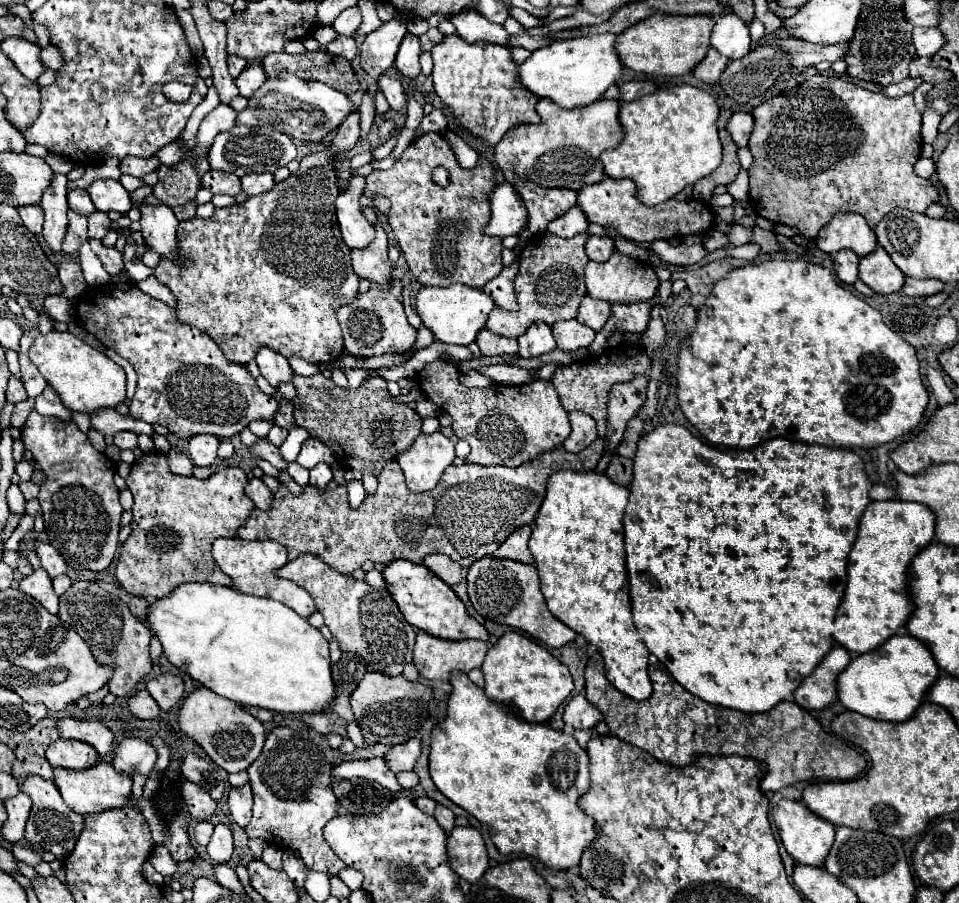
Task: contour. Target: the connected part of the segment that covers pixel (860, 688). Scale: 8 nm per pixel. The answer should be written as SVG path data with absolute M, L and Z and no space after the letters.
M895 635L881 647L851 659L845 673L837 677L837 699L849 711L871 719L899 723L913 717L937 677L939 667L929 649L911 635Z

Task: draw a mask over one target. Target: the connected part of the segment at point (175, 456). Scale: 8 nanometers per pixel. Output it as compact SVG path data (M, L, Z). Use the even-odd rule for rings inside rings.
M171 449L171 451L167 453L167 463L169 463L171 473L175 473L175 475L185 475L185 477L189 477L191 471L193 471L193 465L191 465L189 457L187 457L185 453L177 451L177 449Z

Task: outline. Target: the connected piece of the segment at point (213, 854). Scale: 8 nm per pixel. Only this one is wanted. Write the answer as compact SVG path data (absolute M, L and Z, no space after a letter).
M215 825L215 833L207 845L207 853L209 859L213 863L227 863L231 859L233 853L233 835L229 831L229 827L225 825Z

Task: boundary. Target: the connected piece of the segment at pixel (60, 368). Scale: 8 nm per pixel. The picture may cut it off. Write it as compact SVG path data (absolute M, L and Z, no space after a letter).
M51 331L39 335L29 349L31 361L37 365L45 381L57 391L63 405L71 411L93 415L105 407L117 407L125 401L125 371L105 353L93 349L73 333Z

